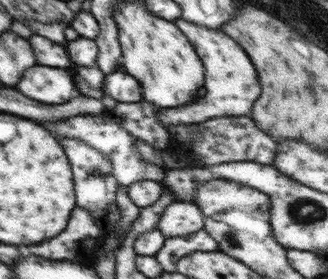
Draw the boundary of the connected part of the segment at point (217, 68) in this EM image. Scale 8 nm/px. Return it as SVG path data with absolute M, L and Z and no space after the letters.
M175 19L174 23L179 30L191 40L195 46L195 52L205 64L205 90L207 94L199 100L195 100L191 106L181 106L181 108L171 108L171 110L161 109L157 111L156 117L163 127L177 126L178 124L193 124L193 122L203 122L207 118L217 118L217 116L245 116L251 112L253 102L261 94L261 86L257 80L257 72L249 60L249 56L243 52L243 48L231 40L227 34L217 32L217 30L207 30L205 26L195 26L191 22Z

